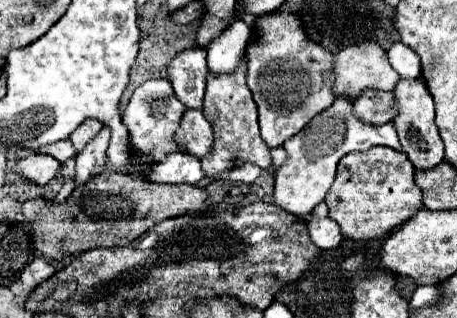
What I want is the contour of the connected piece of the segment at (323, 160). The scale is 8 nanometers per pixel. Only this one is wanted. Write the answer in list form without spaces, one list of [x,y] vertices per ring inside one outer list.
[[[335,99],[335,103],[325,109],[325,113],[319,113],[301,129],[297,135],[287,139],[283,143],[283,149],[287,151],[287,161],[275,171],[275,185],[273,185],[273,203],[287,213],[293,213],[301,219],[309,219],[311,211],[325,199],[329,187],[335,181],[337,163],[341,157],[345,157],[351,151],[365,151],[375,145],[391,147],[395,151],[401,151],[401,143],[397,139],[397,133],[391,123],[375,127],[365,125],[353,117],[353,103],[347,99]]]

